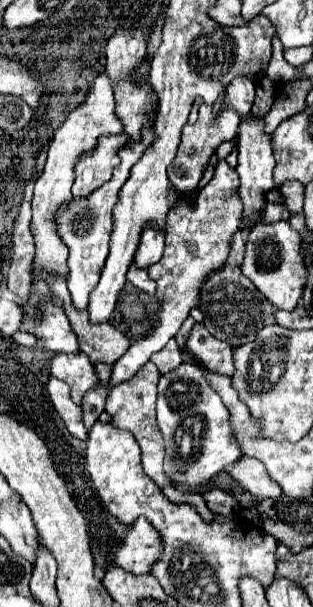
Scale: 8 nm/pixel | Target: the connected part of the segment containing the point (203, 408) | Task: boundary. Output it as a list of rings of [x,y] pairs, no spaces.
[[[181,363],[175,371],[159,379],[159,413],[157,423],[165,439],[163,471],[177,487],[203,487],[227,465],[241,457],[241,447],[233,439],[229,413],[219,395],[209,387],[195,365]]]

